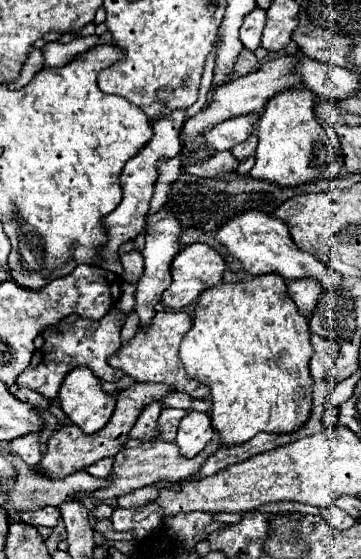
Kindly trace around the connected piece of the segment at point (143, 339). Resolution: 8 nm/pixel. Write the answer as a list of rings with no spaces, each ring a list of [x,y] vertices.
[[[156,312],[152,324],[146,330],[138,330],[126,344],[122,344],[120,350],[108,358],[110,360],[108,364],[112,368],[124,370],[128,376],[136,378],[136,382],[166,382],[180,392],[188,392],[194,398],[206,398],[210,394],[210,388],[190,378],[184,372],[184,366],[178,356],[180,340],[190,326],[192,318],[186,312]]]

